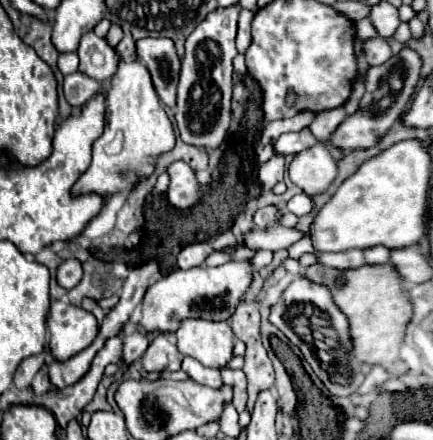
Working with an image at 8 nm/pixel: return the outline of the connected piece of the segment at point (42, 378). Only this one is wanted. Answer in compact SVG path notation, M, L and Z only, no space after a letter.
M40 369L38 371L38 375L34 377L34 381L32 381L32 391L36 393L36 395L42 395L42 393L48 393L52 389L52 383L50 383L50 379L48 379L48 375L46 375L46 371L44 369Z

